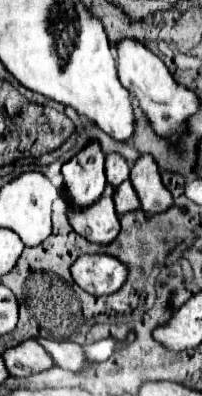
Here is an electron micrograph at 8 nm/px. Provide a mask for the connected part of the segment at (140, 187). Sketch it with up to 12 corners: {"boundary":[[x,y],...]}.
{"boundary":[[150,154],[130,168],[130,182],[144,210],[166,210],[172,202]]}

